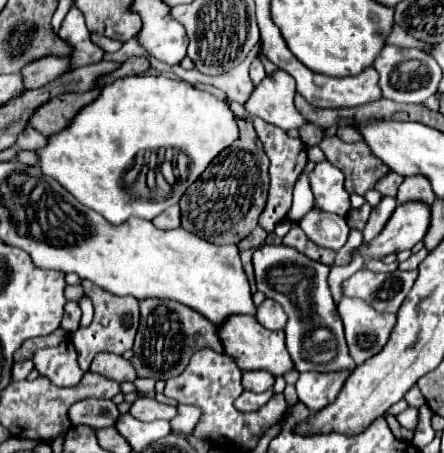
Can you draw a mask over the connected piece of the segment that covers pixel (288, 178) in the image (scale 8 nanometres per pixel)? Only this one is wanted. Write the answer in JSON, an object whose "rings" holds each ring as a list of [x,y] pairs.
{"rings":[[[256,117],[254,119],[254,129],[258,133],[258,139],[264,145],[264,153],[270,159],[270,195],[268,195],[266,209],[260,215],[260,225],[268,233],[272,233],[274,225],[280,223],[288,215],[288,211],[290,211],[290,205],[292,205],[292,187],[294,187],[296,179],[300,177],[300,173],[302,173],[302,169],[304,169],[304,165],[308,161],[308,155],[306,155],[306,145],[298,137],[290,137],[284,129],[280,129],[276,125],[268,125],[266,121],[262,121],[262,119]]]}

